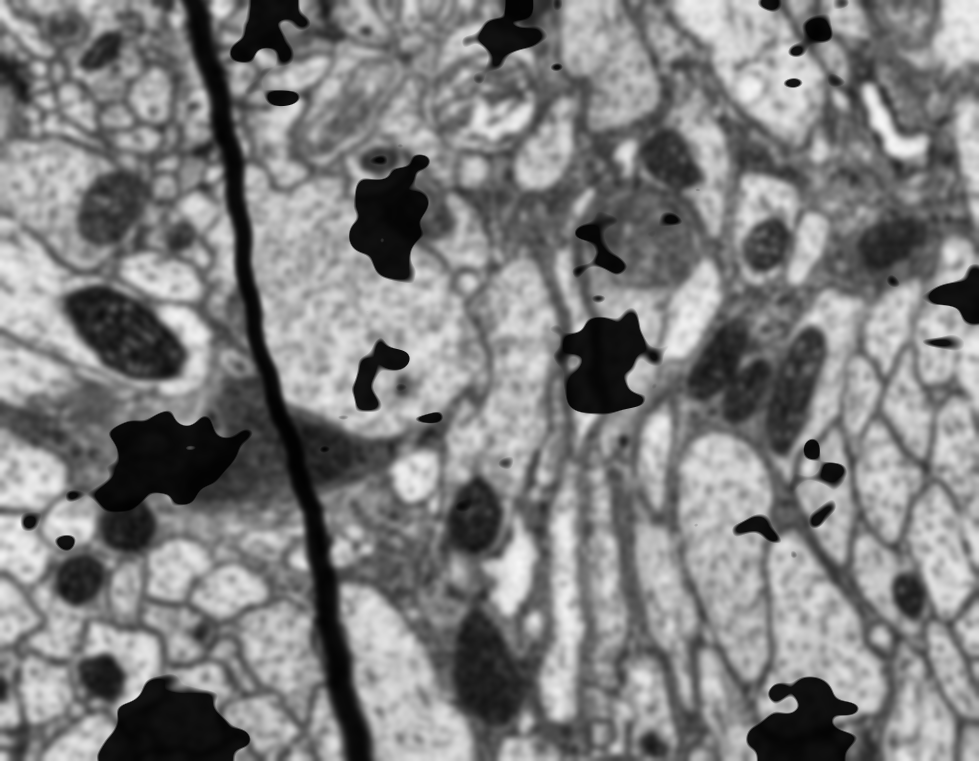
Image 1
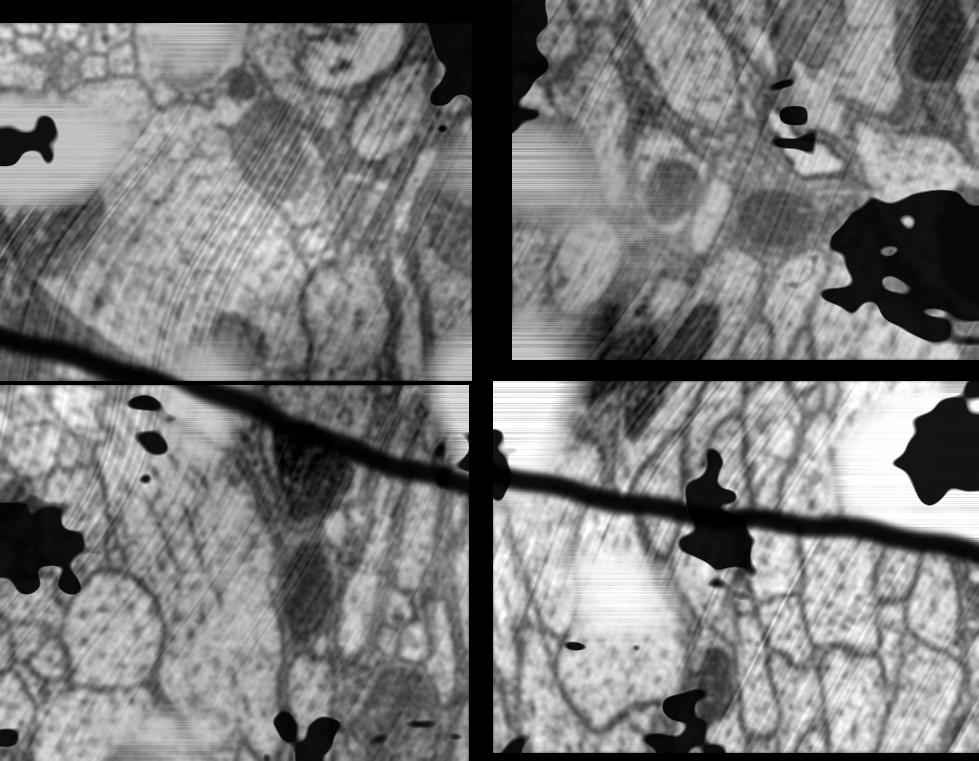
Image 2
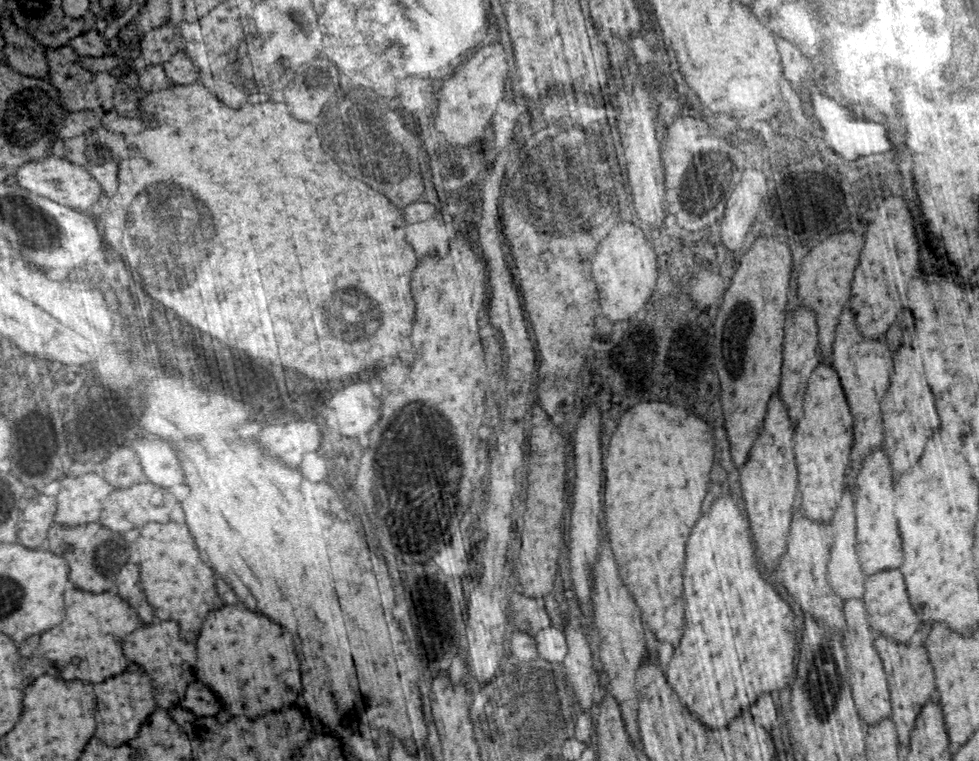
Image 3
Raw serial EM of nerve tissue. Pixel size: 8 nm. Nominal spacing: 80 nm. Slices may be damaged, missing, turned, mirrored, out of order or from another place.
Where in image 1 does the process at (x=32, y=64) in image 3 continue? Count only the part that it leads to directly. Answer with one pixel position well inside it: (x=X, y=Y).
(x=75, y=104)

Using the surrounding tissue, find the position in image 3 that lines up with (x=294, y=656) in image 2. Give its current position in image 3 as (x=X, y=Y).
(x=433, y=668)

